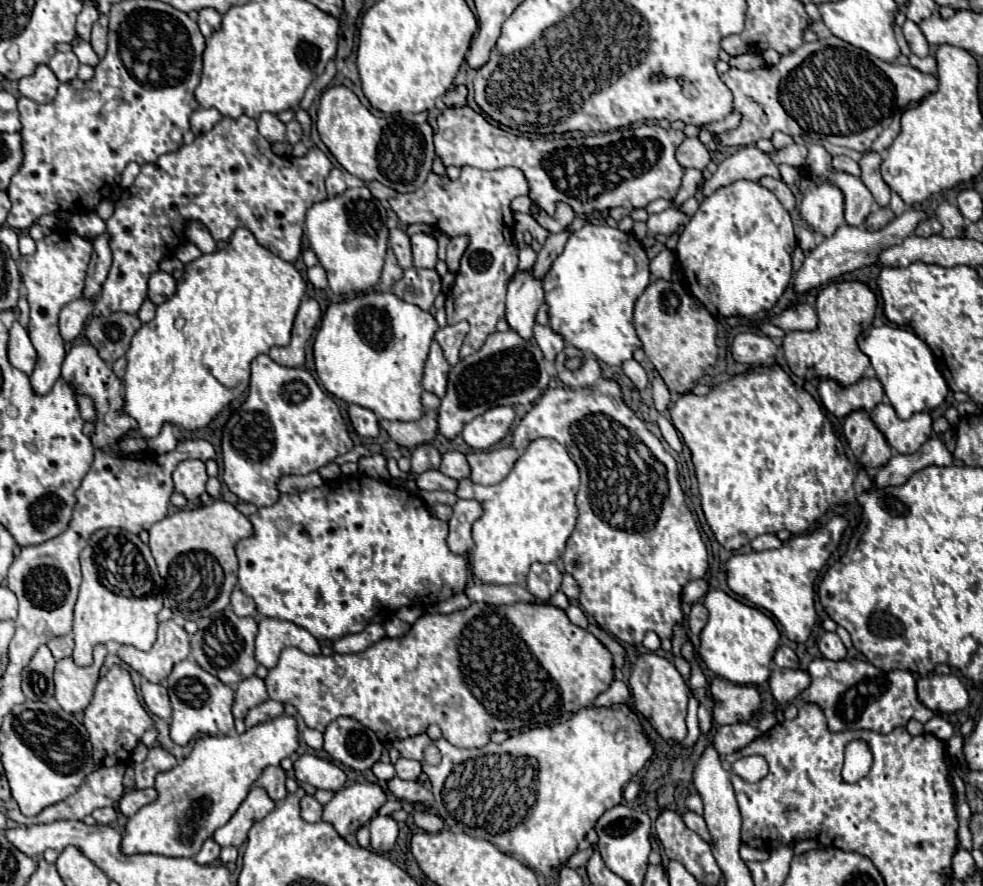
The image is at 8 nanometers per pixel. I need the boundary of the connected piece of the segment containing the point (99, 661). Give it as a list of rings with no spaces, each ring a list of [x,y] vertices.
[[[97,645],[93,651],[93,665],[77,667],[73,659],[61,659],[55,665],[55,701],[69,713],[81,713],[91,697],[99,679],[99,669],[105,661],[105,645]]]

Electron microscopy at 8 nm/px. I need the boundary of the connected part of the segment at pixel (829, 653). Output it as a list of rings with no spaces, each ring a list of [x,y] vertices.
[[[825,633],[819,639],[819,651],[831,661],[841,661],[845,657],[845,645],[837,633]]]

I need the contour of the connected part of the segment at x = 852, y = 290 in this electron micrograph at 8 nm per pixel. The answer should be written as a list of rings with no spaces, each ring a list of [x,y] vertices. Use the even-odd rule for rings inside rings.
[[[861,281],[829,283],[817,293],[815,311],[819,317],[815,331],[789,331],[783,337],[783,353],[789,369],[805,379],[829,377],[841,385],[855,383],[869,367],[869,357],[859,349],[857,337],[873,323],[877,311],[875,293]]]

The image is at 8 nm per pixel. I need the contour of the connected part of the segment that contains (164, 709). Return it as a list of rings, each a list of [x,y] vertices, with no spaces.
[[[143,681],[141,683],[141,695],[143,695],[143,701],[147,705],[147,709],[169,721],[171,719],[171,703],[169,703],[169,695],[167,695],[167,689],[161,685],[161,683],[151,683],[151,681]]]

